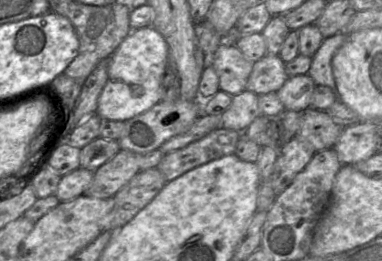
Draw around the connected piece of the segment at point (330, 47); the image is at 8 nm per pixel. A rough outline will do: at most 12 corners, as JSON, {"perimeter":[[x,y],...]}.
{"perimeter":[[347,36],[325,38],[312,57],[309,74],[316,85],[336,92],[331,61]]}

